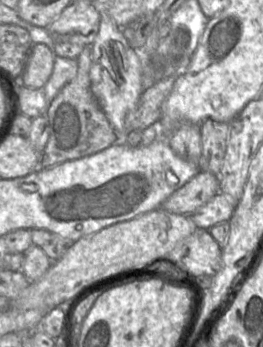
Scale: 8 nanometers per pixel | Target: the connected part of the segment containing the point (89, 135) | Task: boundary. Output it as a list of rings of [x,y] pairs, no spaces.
[[[84,46],[77,58],[76,76],[49,103],[45,116],[49,121],[49,138],[41,154],[39,168],[49,168],[65,161],[95,154],[120,140],[90,89],[91,47]]]

